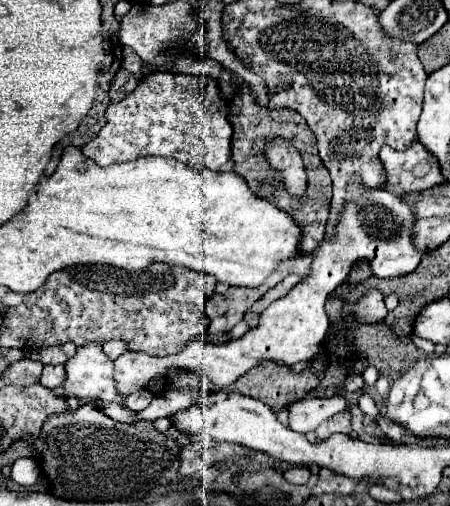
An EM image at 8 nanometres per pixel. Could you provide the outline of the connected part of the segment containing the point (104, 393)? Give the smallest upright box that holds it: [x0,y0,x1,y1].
[64,342,126,404]

